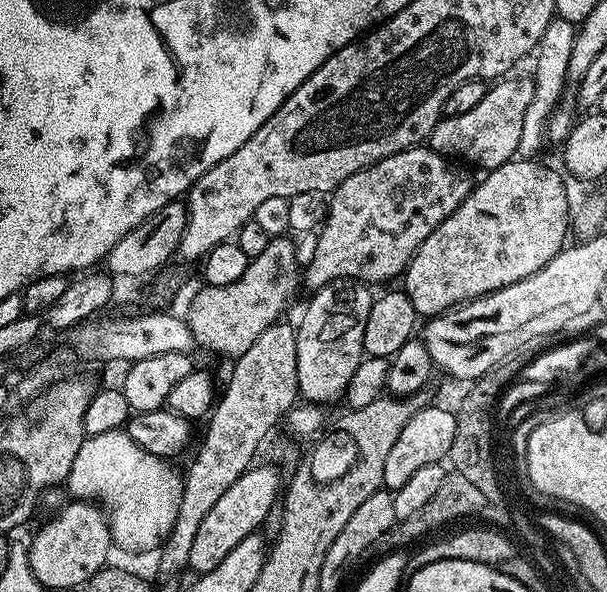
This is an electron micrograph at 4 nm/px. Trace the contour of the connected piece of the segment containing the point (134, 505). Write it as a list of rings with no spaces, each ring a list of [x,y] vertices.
[[[124,429],[83,438],[72,461],[68,486],[75,500],[92,501],[99,495],[108,508],[113,542],[126,551],[150,551],[169,535],[178,513],[179,480],[168,479],[163,460],[136,445]]]

